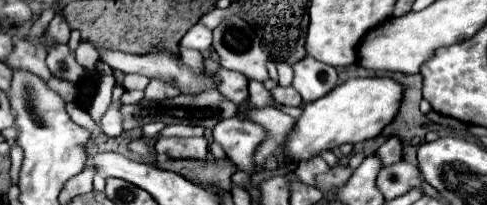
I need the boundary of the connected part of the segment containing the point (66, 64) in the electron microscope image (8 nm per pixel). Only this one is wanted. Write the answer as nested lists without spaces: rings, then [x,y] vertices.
[[[53,44],[53,46],[49,48],[47,68],[51,70],[51,74],[53,74],[55,78],[69,80],[69,82],[81,82],[81,80],[83,80],[83,68],[77,64],[75,54],[71,54],[65,44],[63,44],[63,46]]]

